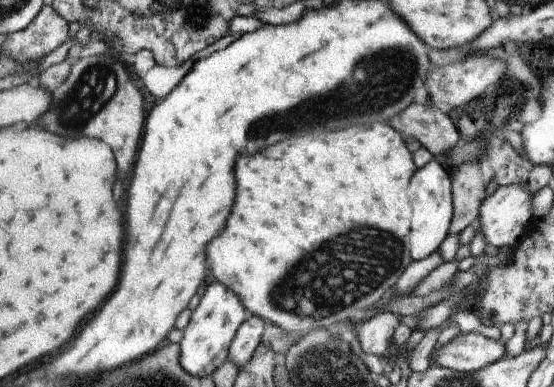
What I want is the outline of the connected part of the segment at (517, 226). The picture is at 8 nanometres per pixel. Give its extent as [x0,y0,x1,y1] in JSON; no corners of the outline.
[479,184,533,250]

